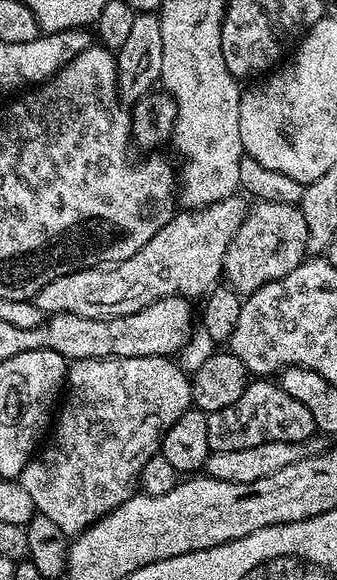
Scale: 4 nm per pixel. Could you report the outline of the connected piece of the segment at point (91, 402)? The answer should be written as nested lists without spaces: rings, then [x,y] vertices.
[[[109,356],[106,360],[77,360],[66,369],[67,397],[55,420],[59,441],[43,453],[32,455],[17,477],[33,498],[36,513],[57,522],[64,537],[78,536],[133,495],[131,487],[136,487],[145,462],[160,451],[167,428],[192,407],[188,373],[183,373],[175,362],[165,356]]]

